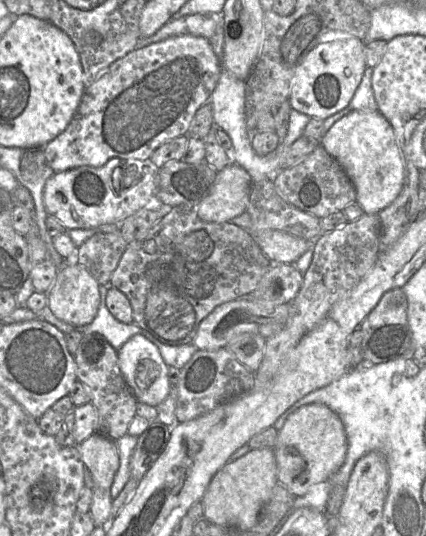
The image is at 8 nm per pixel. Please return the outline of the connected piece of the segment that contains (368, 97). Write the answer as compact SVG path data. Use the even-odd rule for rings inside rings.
M366 67L362 79L349 104L343 109L341 109L340 111L324 119L323 121L324 133L328 131L336 121L338 121L340 118L342 118L343 116L345 116L351 111L354 110L377 111L378 110L378 106L371 85L372 72L373 72L373 67Z

